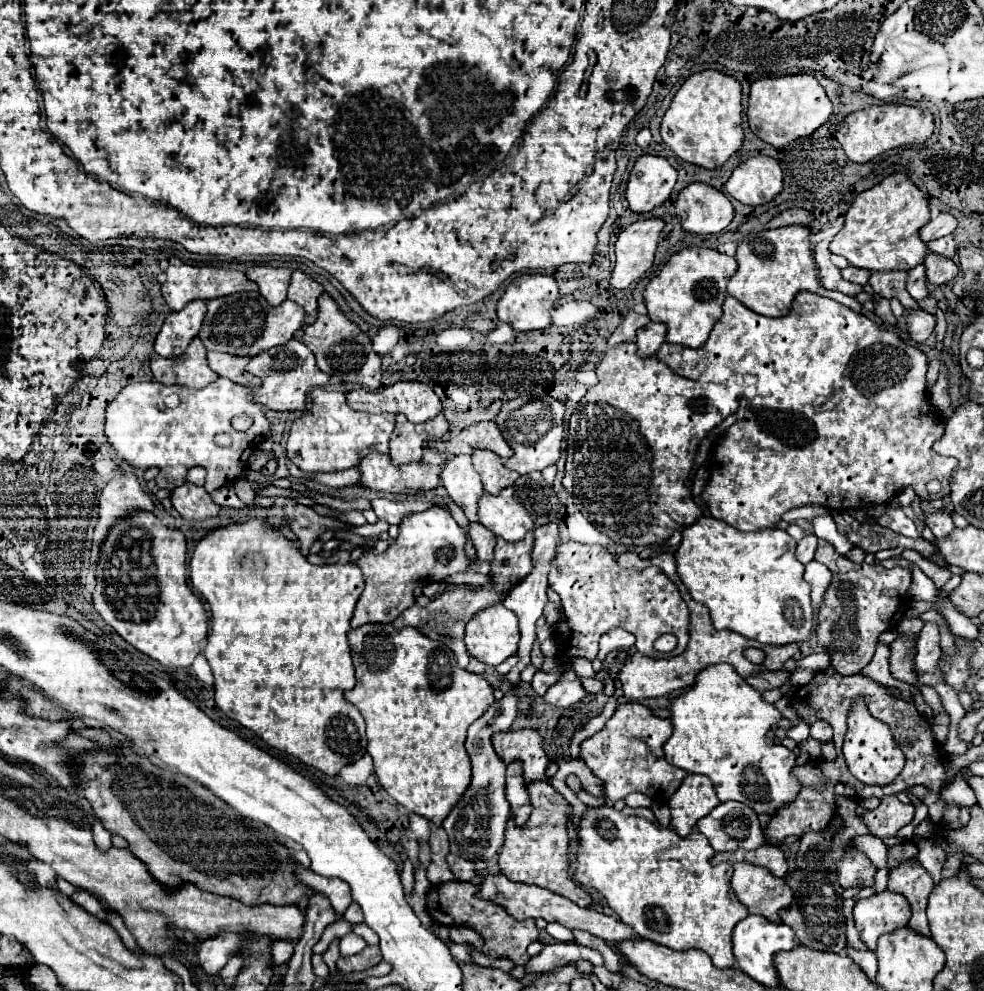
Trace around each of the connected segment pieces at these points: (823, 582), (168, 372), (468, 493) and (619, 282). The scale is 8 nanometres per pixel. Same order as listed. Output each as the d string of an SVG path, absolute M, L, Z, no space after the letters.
M812 560L812 562L806 564L804 580L812 586L812 602L814 602L814 606L820 606L820 602L822 602L822 598L824 598L824 592L826 592L828 586L830 586L832 572L830 572L824 564Z
M194 338L186 352L174 360L166 360L158 354L152 354L150 368L154 380L160 384L180 384L196 390L208 386L218 378L218 374L208 368L206 348L202 346L200 338Z
M454 456L446 460L440 480L448 496L466 512L468 520L474 522L478 512L478 498L484 494L484 488L478 472L472 468L470 456Z
M660 218L638 220L618 236L616 264L610 276L612 288L628 288L654 264L654 254L662 228L664 220Z

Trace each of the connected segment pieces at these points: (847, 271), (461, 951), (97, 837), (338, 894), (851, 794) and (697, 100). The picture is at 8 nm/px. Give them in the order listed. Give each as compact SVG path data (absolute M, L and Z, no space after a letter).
M848 266L842 270L842 276L854 284L860 284L860 286L866 286L868 284L868 278L870 278L870 272L866 270L858 270L854 266Z
M454 944L449 947L451 954L459 961L473 963L470 956L470 944Z
M98 820L94 822L92 832L94 832L94 844L96 844L100 850L108 850L108 848L112 846L112 842L110 842L110 832L106 832Z
M299 863L294 864L294 870L297 878L308 882L310 888L314 888L316 892L320 892L320 894L324 894L324 896L328 898L337 914L337 920L342 919L345 910L352 902L348 884L344 884L344 882L338 880L338 878L324 878L324 876L318 876L316 872L306 870L306 868Z
M842 756L836 758L836 762L812 762L812 764L804 764L804 766L796 766L794 768L794 776L800 778L802 782L802 794L798 796L796 802L792 802L786 810L782 810L782 814L776 814L768 828L764 828L764 834L768 834L768 838L774 844L780 844L782 838L794 834L794 836L802 836L804 832L820 832L828 826L828 822L834 818L836 814L836 796L848 796L848 798L856 798L856 800L866 800L870 796L888 796L888 794L900 794L904 792L904 776L898 776L892 784L886 786L866 786L860 780L856 780L848 766L846 760Z
M716 70L692 74L672 98L662 118L662 140L686 162L714 170L740 150L742 130L742 86L736 78Z

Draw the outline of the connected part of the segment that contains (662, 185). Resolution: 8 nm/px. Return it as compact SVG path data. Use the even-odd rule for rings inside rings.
M644 154L636 160L628 188L626 200L632 212L644 214L664 204L676 184L676 170L660 156Z

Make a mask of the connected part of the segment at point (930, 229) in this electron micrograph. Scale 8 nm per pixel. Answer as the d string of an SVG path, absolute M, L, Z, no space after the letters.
M938 214L936 218L932 218L922 230L920 230L920 238L924 242L930 242L930 240L938 240L942 236L948 236L956 230L958 222L952 214Z

